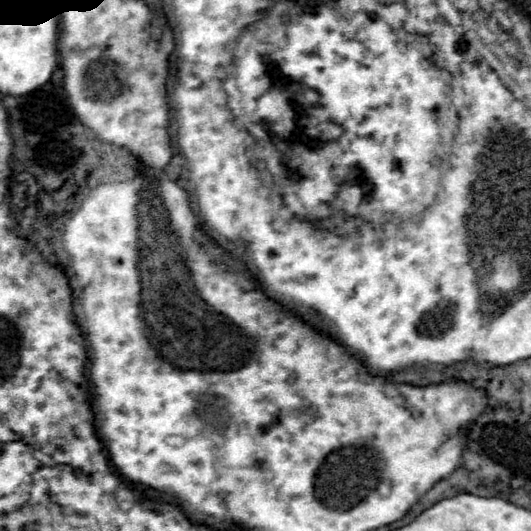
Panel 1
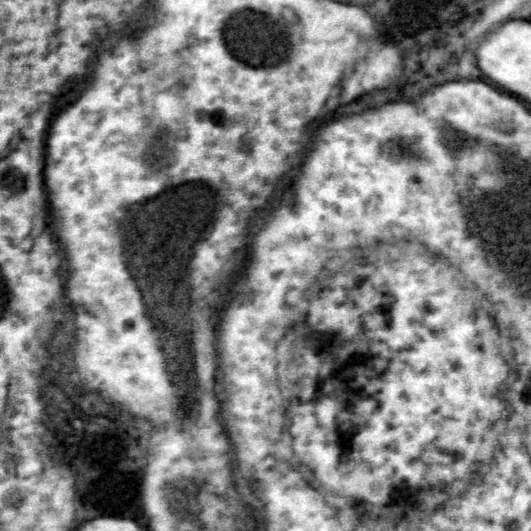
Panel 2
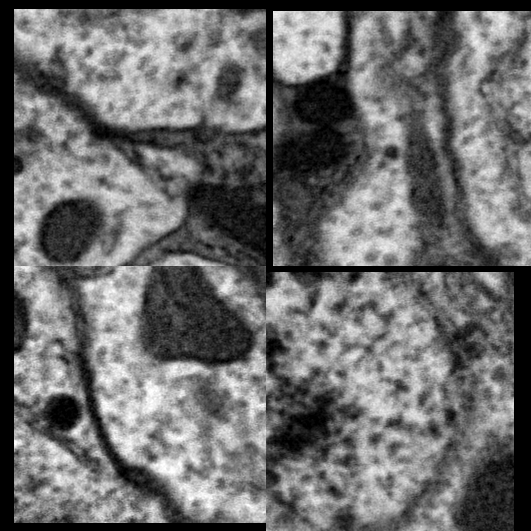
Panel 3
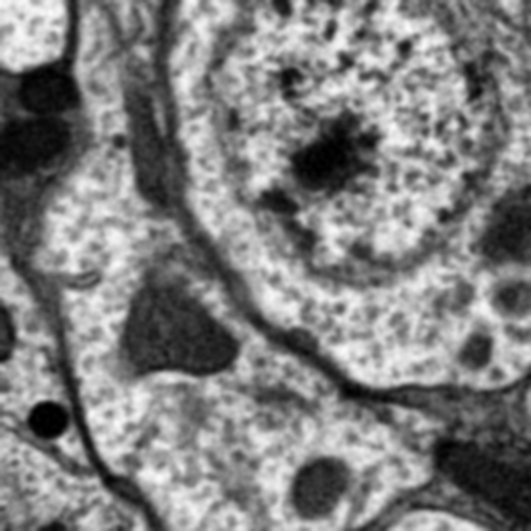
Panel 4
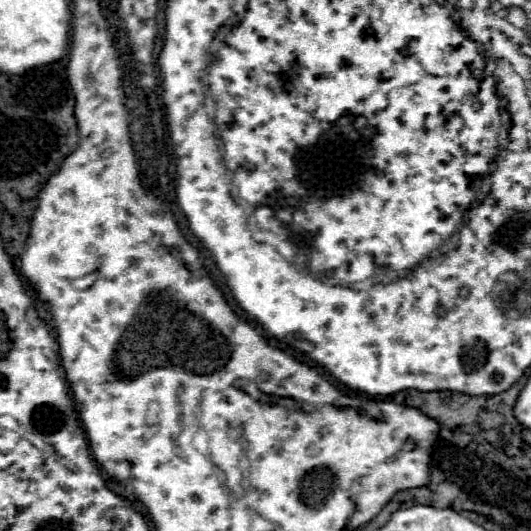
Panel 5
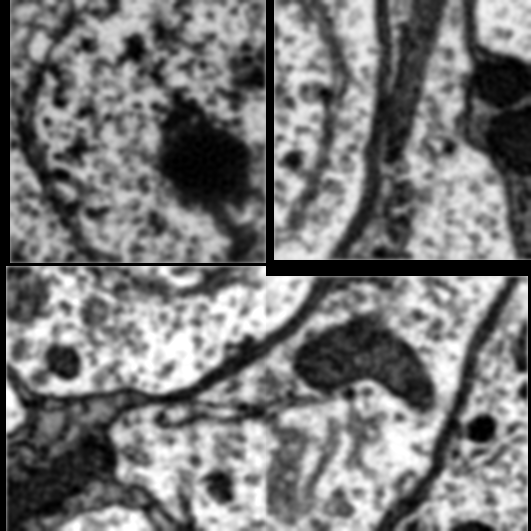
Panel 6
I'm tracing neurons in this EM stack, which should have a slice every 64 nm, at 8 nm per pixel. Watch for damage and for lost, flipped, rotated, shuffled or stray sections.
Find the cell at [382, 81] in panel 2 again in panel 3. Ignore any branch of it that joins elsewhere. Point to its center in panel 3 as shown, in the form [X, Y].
[171, 162]

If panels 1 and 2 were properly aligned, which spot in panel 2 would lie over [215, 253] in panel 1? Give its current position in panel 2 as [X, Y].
[222, 296]

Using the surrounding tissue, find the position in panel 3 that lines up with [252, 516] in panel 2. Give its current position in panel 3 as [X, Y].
[453, 41]

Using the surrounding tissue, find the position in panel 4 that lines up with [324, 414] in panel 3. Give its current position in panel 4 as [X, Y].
[342, 143]

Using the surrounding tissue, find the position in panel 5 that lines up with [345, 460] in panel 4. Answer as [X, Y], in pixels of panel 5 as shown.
[345, 460]

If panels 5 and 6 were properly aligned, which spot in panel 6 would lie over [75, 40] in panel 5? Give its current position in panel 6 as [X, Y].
[463, 34]

